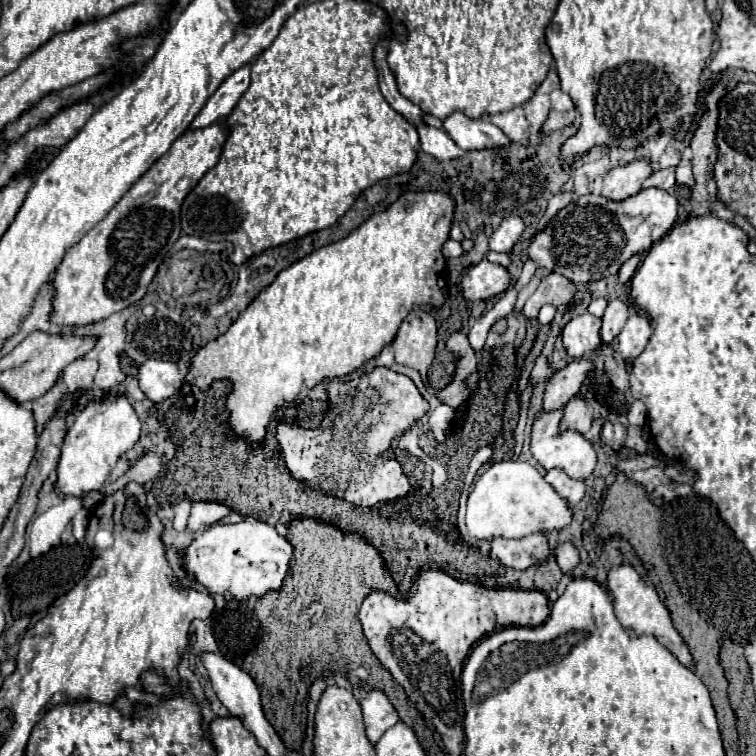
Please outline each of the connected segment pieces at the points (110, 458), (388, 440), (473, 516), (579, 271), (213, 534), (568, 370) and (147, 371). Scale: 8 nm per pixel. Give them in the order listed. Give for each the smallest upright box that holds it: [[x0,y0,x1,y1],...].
[[56,391,140,499],[276,367,428,507],[466,461,572,539],[526,189,678,285],[184,519,292,599],[544,359,594,409],[138,359,184,403]]

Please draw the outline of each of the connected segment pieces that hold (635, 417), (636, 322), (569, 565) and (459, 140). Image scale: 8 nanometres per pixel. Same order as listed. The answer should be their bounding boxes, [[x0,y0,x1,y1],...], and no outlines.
[[628,401,646,427],[616,315,652,361],[554,541,578,571],[444,111,510,149]]

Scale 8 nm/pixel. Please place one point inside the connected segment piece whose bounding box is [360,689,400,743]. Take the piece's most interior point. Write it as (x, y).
(379, 714)

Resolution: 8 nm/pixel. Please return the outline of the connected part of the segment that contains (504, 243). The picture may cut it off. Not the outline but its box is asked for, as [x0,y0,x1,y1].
[490,217,524,253]

